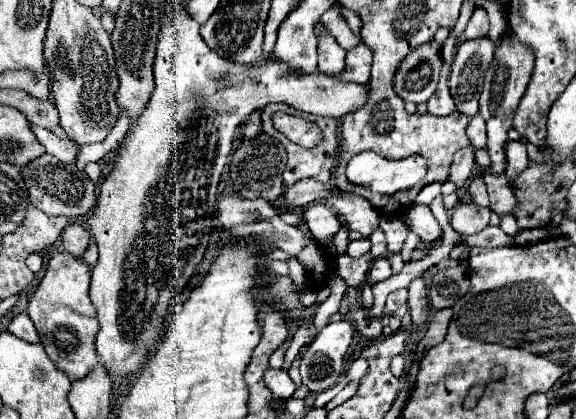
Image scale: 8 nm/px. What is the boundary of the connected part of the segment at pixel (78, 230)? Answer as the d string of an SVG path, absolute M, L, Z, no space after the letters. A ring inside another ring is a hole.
M79 223L67 225L63 235L61 235L61 245L63 245L63 249L69 255L81 259L85 249L89 247L89 233L87 233L87 229L83 225L79 225Z

